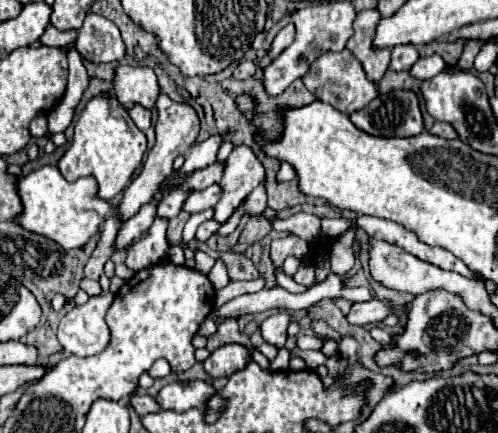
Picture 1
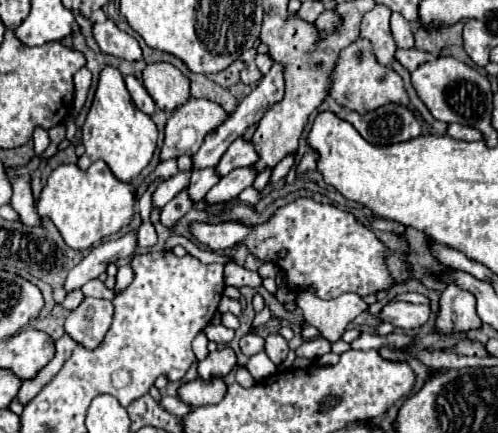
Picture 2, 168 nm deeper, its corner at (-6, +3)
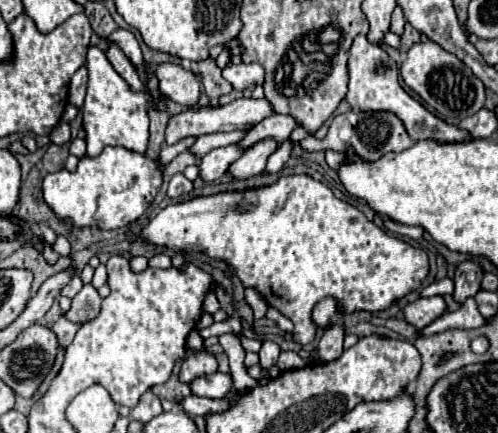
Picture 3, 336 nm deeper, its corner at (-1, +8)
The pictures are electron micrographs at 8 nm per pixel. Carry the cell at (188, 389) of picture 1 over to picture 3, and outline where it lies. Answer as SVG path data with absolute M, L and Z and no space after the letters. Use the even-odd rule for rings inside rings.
M214 372L210 376L196 378L192 384L192 394L194 396L206 396L206 398L224 398L232 390L232 376Z

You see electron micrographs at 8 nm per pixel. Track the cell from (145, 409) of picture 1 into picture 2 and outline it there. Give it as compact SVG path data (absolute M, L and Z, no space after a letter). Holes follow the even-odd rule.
M163 395L161 401L159 401L159 405L165 411L169 411L171 415L175 415L175 417L183 417L183 415L187 415L191 411L189 405L183 405L183 401L179 401L177 397L169 397L169 395Z

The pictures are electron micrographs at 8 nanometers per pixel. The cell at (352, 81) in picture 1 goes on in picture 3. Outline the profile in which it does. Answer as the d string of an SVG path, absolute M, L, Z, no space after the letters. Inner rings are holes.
M358 36L354 40L354 44L350 48L348 70L350 70L350 82L348 82L346 100L352 104L354 110L362 110L362 112L374 110L374 112L396 114L402 120L402 124L404 124L404 128L412 140L436 140L442 144L472 140L470 132L466 132L464 128L446 124L442 118L434 116L418 100L414 100L398 82L396 62L378 44L372 44L366 36Z

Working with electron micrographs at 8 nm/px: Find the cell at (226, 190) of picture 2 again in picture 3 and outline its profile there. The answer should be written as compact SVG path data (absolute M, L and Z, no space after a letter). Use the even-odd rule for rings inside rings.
M264 138L256 144L252 144L242 158L238 158L232 166L230 172L234 174L234 178L250 178L260 174L266 168L266 160L270 158L270 154L278 148L278 142L274 138Z

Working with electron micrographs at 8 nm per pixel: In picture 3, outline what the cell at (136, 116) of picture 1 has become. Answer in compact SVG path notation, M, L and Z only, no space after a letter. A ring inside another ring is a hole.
M110 42L108 50L106 50L106 56L108 56L110 64L114 66L114 70L116 70L116 72L118 72L118 74L120 74L134 90L146 90L146 86L142 84L140 76L134 72L130 60L126 58L126 54L122 52L122 48L120 48L116 42Z

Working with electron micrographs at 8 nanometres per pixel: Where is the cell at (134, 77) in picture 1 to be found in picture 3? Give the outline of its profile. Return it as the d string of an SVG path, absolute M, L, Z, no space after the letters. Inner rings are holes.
M160 64L156 68L156 76L160 80L160 92L182 104L182 106L196 106L200 100L200 78L198 74L178 66L178 64Z

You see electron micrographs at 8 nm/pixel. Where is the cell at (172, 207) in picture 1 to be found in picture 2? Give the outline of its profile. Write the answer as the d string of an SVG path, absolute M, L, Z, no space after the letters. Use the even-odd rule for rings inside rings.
M201 169L199 173L191 175L191 183L189 183L189 199L193 203L201 201L205 197L205 193L219 181L219 177L215 175L215 169Z

